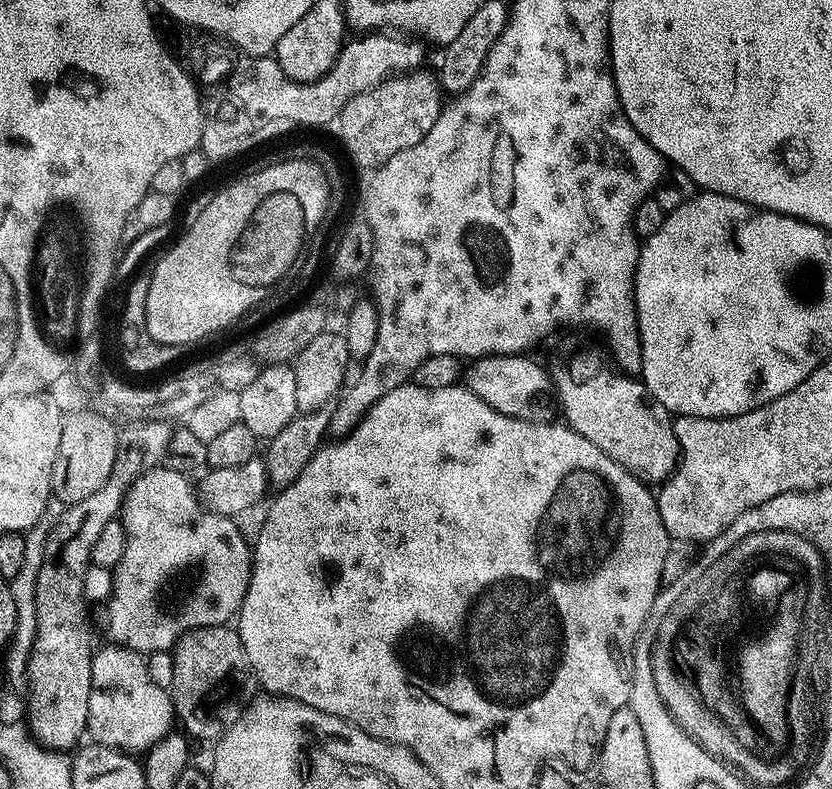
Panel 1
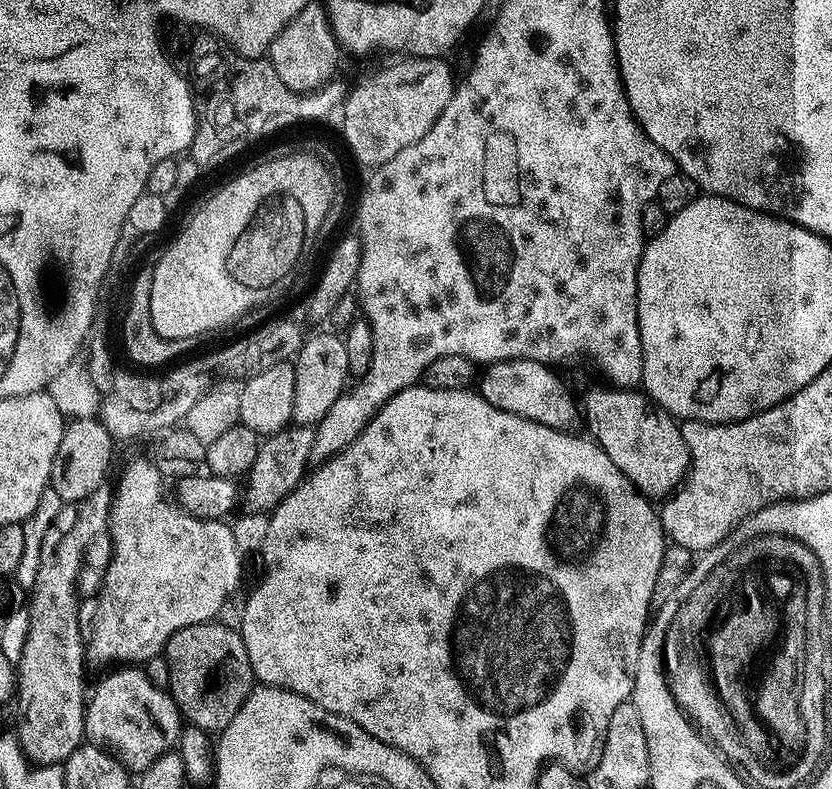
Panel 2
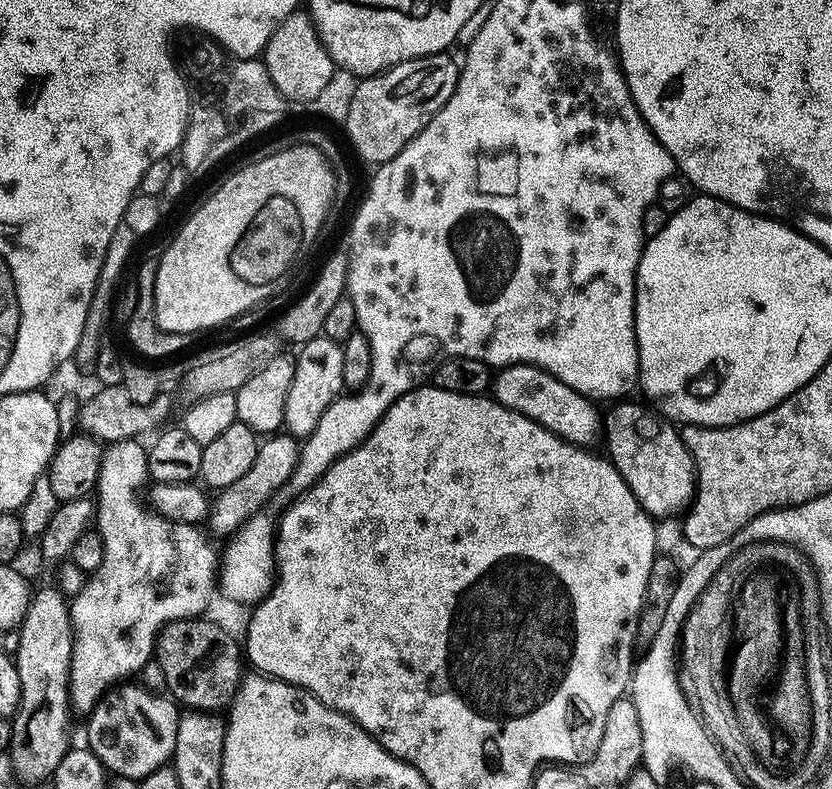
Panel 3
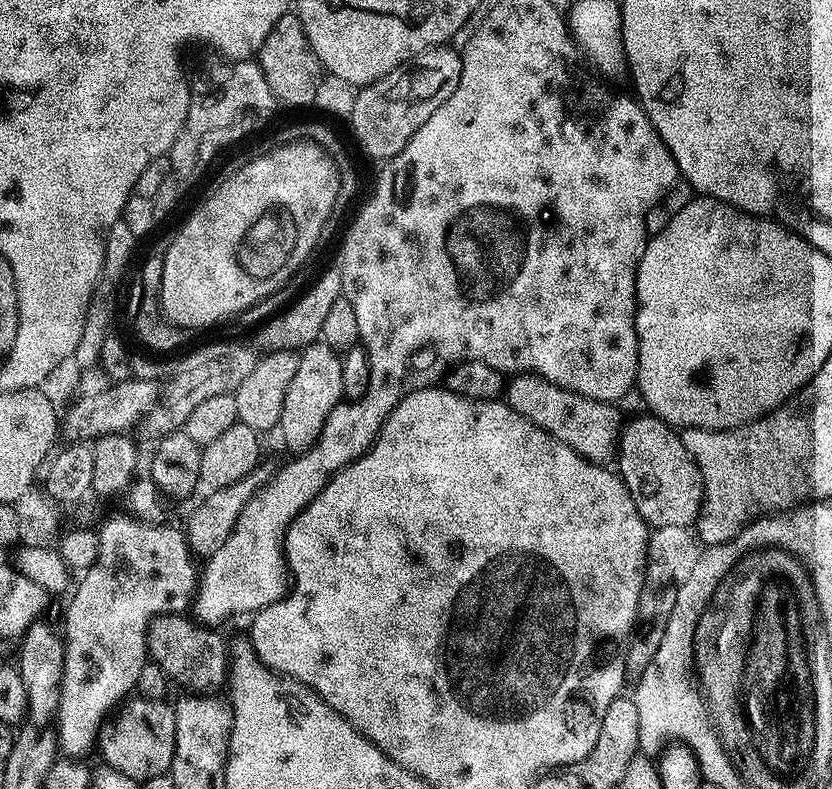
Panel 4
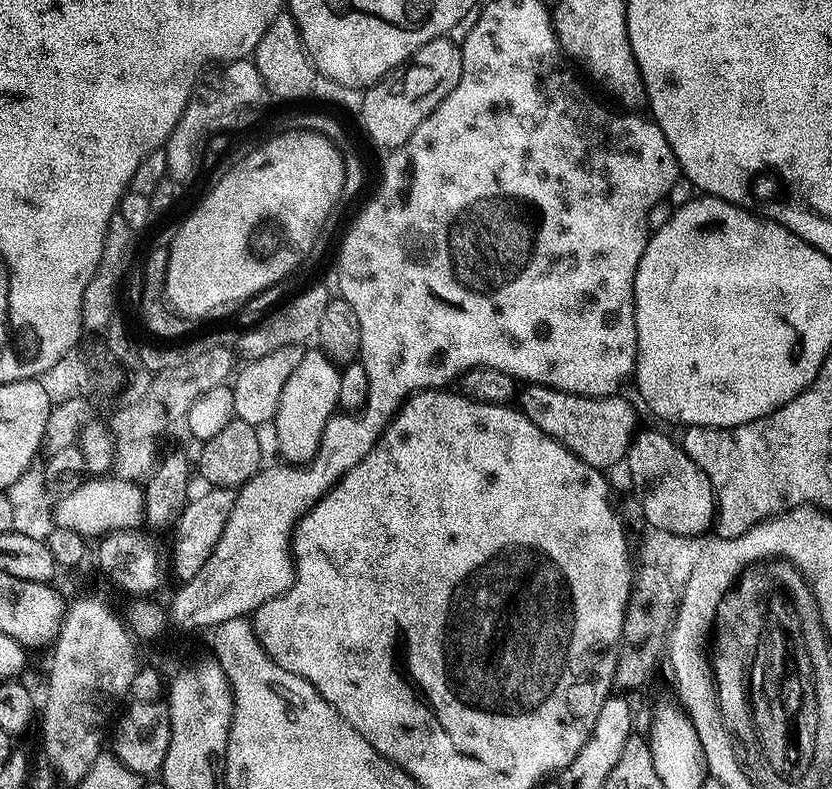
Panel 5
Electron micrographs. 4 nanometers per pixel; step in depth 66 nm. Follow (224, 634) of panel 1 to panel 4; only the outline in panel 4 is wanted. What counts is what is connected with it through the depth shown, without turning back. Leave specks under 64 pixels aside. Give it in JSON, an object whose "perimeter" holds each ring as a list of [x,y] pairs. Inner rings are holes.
{"perimeter":[[[165,614],[156,616],[148,627],[148,655],[154,663],[164,671],[173,685],[176,684],[188,694],[212,694],[215,688],[225,687],[230,676],[230,644],[220,632],[212,628],[203,628],[192,620],[187,620],[184,614]]]}

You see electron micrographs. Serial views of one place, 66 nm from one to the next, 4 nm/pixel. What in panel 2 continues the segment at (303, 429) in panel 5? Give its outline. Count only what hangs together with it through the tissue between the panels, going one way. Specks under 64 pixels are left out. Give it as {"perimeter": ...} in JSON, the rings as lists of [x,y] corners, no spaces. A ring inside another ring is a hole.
{"perimeter":[[[317,331],[309,338],[294,356],[294,410],[293,421],[297,424],[313,425],[321,420],[338,402],[338,398],[346,391],[344,379],[349,379],[348,359],[343,339],[335,331]]]}

